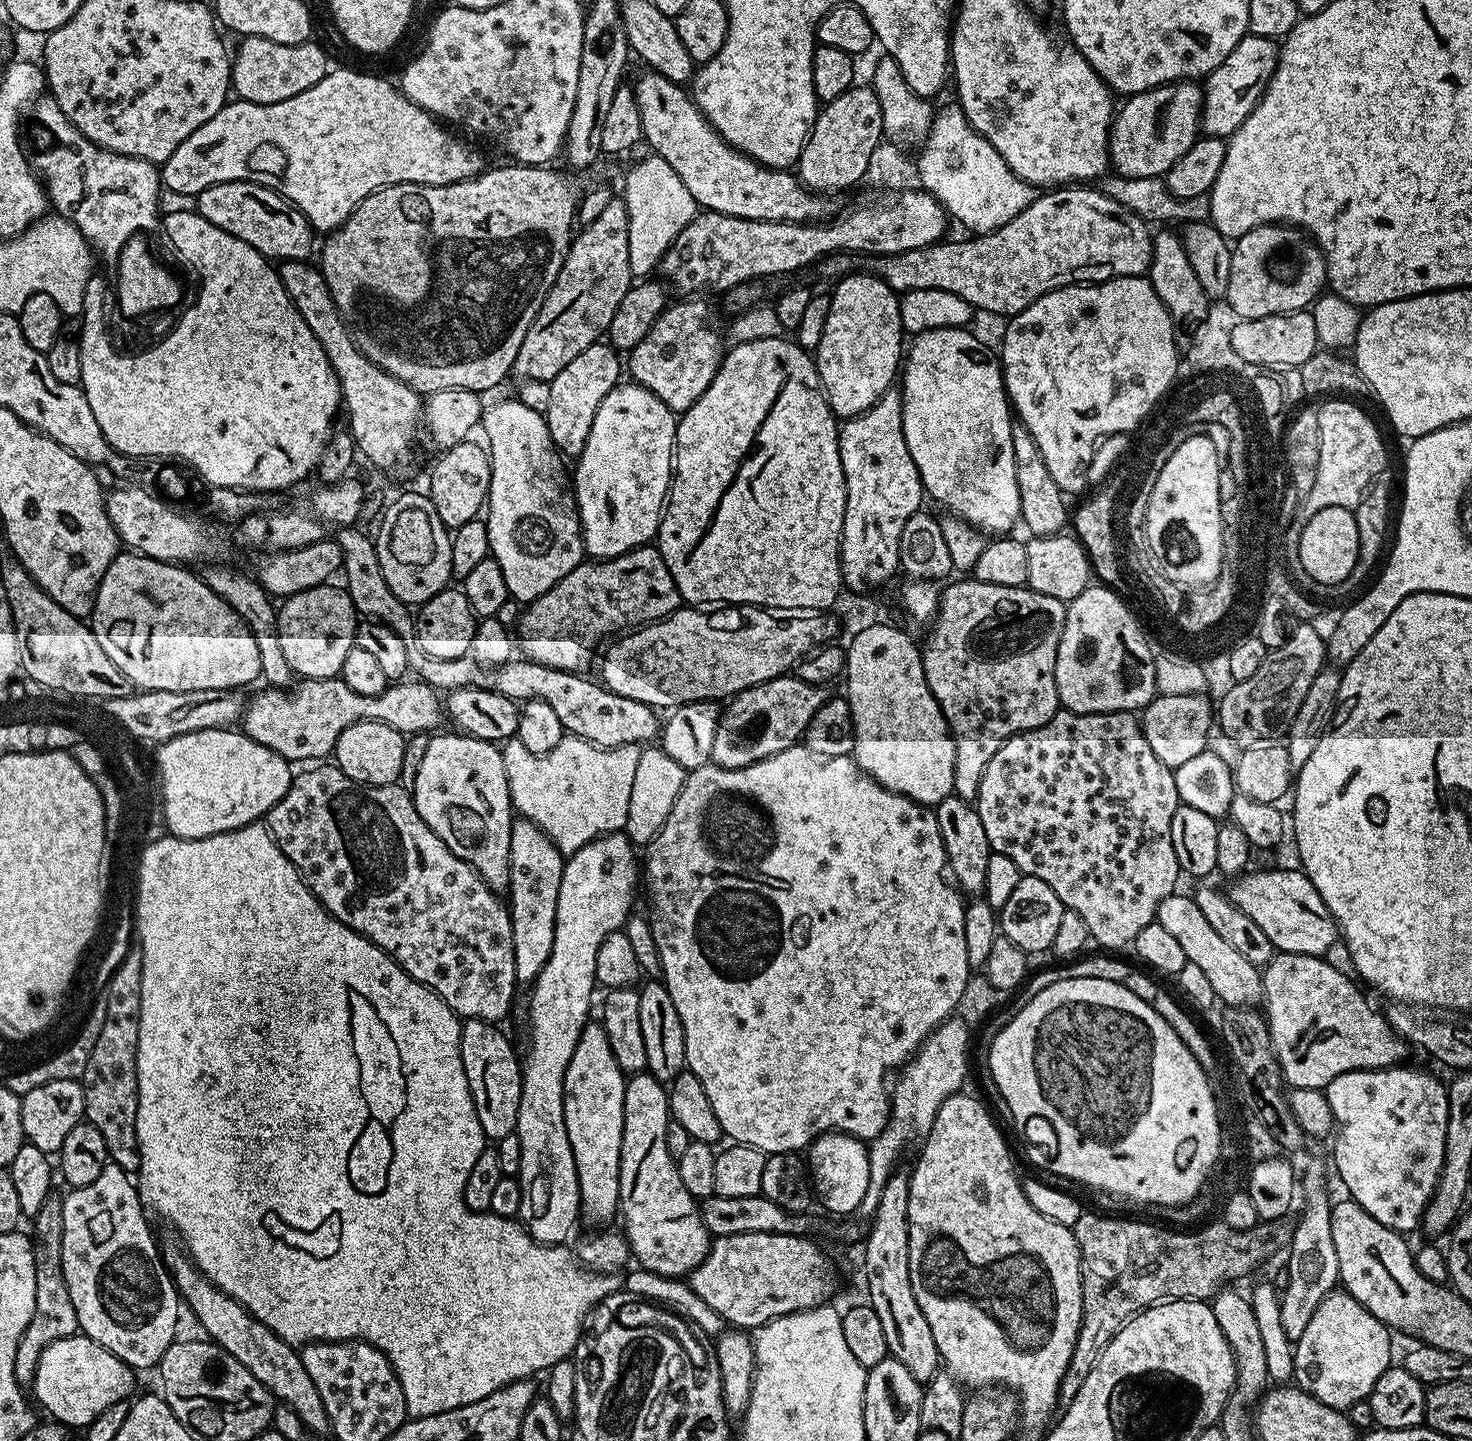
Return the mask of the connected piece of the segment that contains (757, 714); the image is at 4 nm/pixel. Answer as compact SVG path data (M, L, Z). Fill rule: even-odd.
M792 674L737 692L731 697L732 705L723 709L711 763L722 768L741 768L786 750L803 737L810 718L825 702L824 692L823 687L798 680Z

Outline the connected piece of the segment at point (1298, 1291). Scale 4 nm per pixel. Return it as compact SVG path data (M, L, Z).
M1299 1213L1295 1221L1292 1243L1286 1249L1288 1256L1288 1281L1280 1292L1282 1306L1282 1327L1286 1338L1293 1342L1302 1338L1307 1323L1318 1310L1322 1298L1335 1291L1341 1283L1337 1251L1334 1248L1333 1235L1330 1230L1331 1216L1305 1216Z

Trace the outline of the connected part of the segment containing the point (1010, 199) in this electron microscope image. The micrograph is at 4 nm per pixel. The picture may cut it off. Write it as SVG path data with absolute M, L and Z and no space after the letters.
M952 104L935 113L932 119L930 132L923 143L922 154L916 158L920 177L922 179L922 190L931 193L933 197L945 209L949 215L956 219L973 235L984 235L992 233L996 229L1016 218L1026 206L1036 200L1037 189L1014 175L1013 171L1006 166L1005 160L990 142L986 142L981 135L978 135L970 126L965 114L959 105Z

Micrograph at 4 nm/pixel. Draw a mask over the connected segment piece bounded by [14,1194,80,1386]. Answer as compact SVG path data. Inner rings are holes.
M56 1194L47 1196L42 1202L38 1214L31 1217L32 1253L34 1254L34 1314L30 1318L30 1326L22 1330L22 1338L18 1342L18 1354L14 1354L14 1378L22 1386L31 1385L36 1377L38 1358L42 1350L50 1346L50 1342L58 1342L67 1336L75 1336L80 1332L78 1314L74 1314L74 1302L70 1302L70 1290L66 1286L66 1278L62 1274L62 1206L63 1199Z

